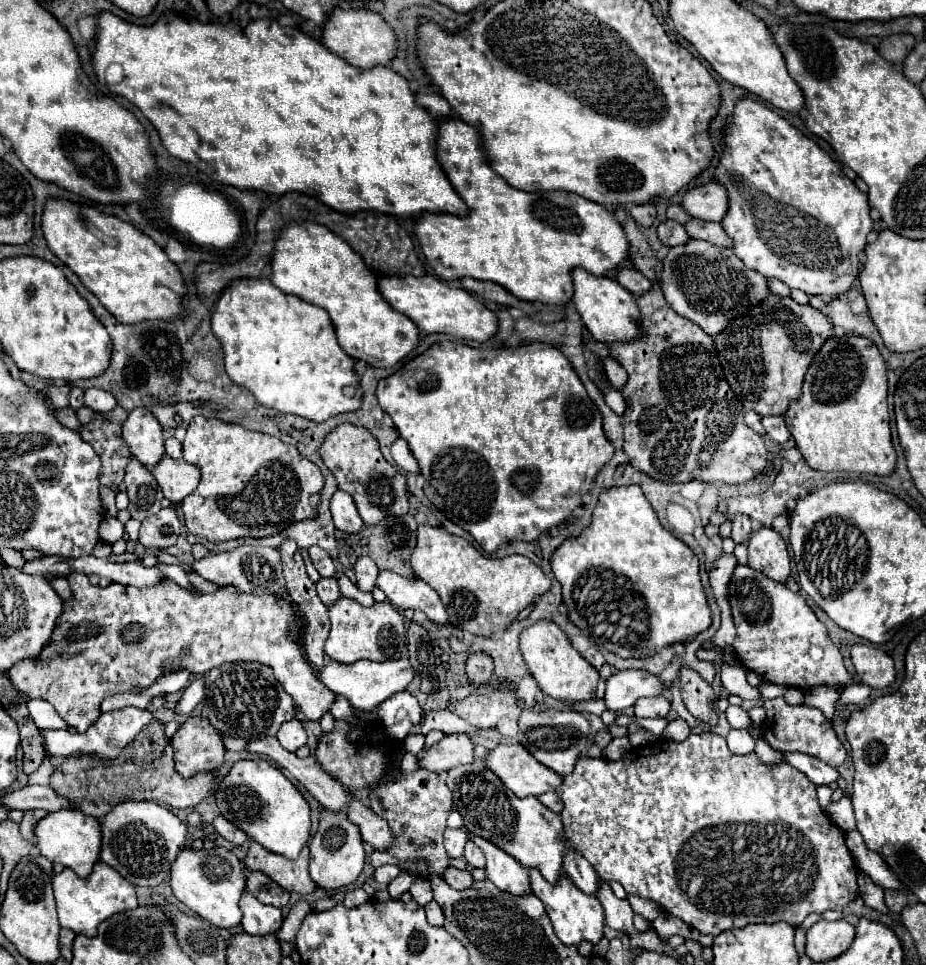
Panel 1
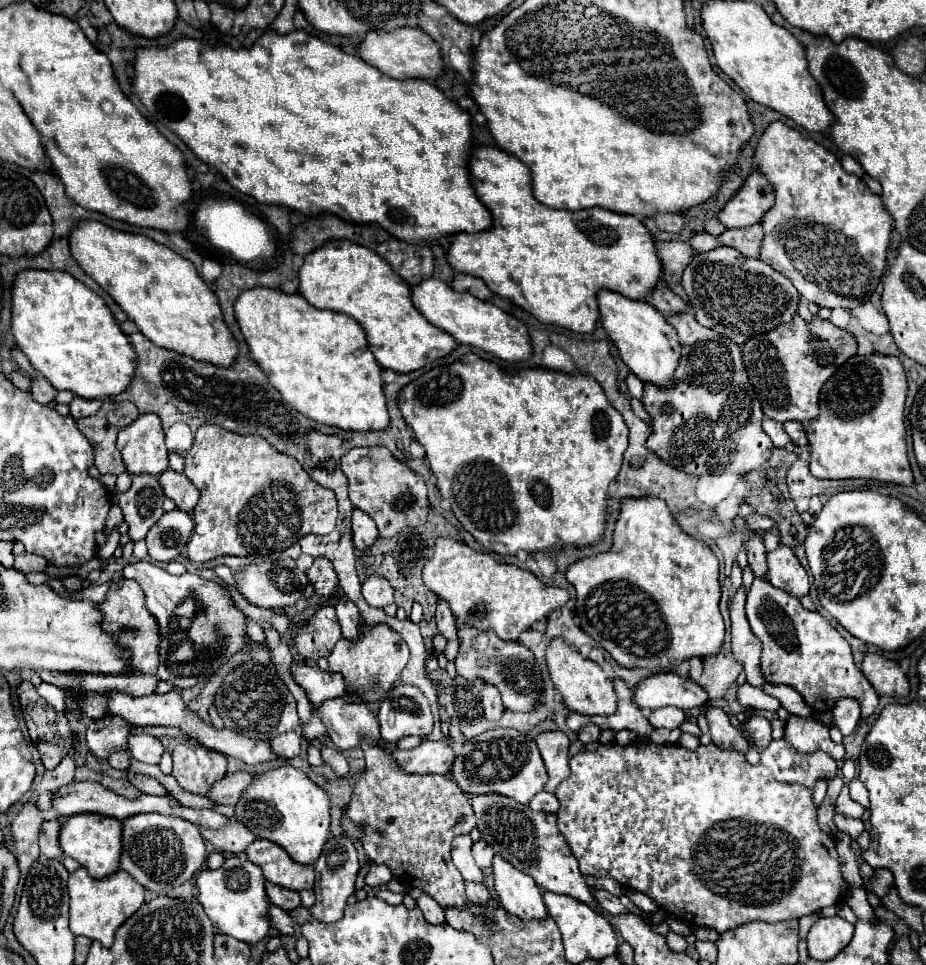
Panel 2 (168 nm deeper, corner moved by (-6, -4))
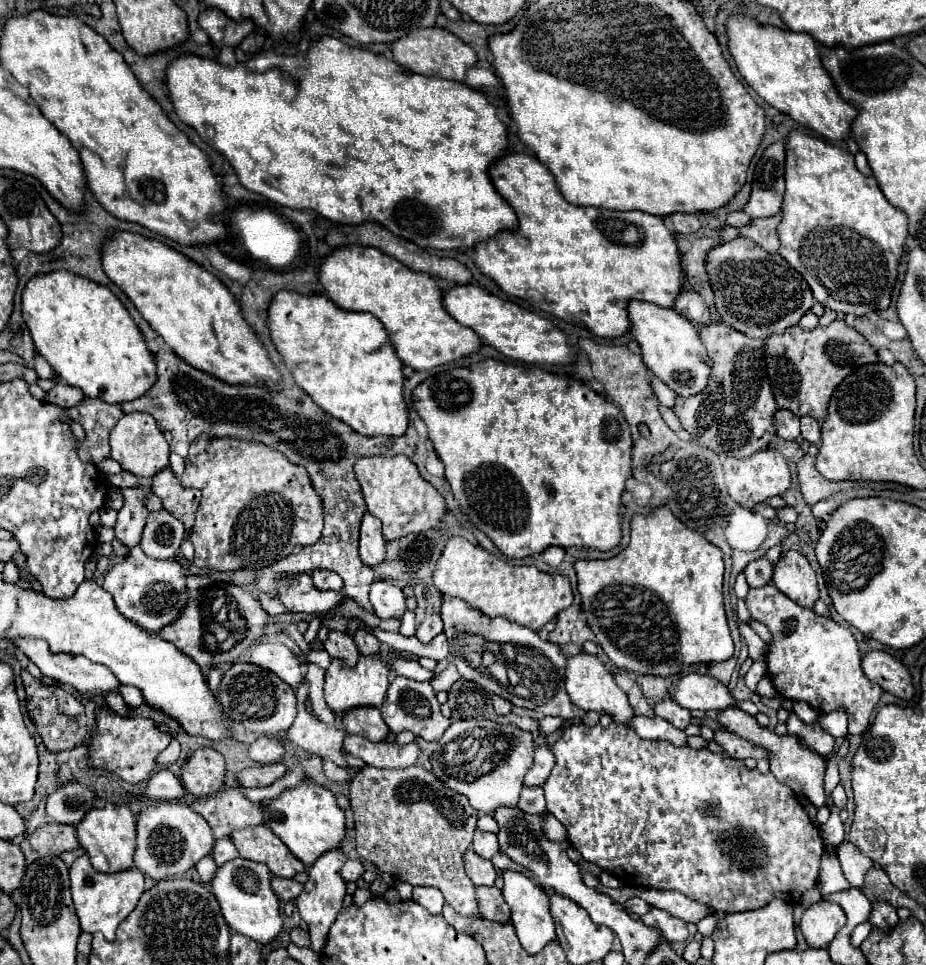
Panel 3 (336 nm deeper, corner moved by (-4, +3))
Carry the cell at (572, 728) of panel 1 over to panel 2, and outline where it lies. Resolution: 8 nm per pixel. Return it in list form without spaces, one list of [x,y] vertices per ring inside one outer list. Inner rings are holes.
[[[551,729],[551,731],[537,733],[535,743],[541,751],[541,757],[549,773],[549,783],[545,785],[545,791],[555,791],[555,787],[571,775],[569,771],[569,743],[571,741],[561,729]]]

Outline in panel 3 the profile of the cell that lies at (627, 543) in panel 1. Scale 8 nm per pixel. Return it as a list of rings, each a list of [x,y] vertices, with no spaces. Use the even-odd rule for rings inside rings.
[[[655,508],[647,516],[635,514],[631,520],[631,542],[623,552],[611,560],[579,560],[575,562],[575,572],[587,624],[605,654],[619,668],[669,678],[693,664],[725,662],[733,656],[735,648],[723,606],[723,552],[677,520],[669,508]]]

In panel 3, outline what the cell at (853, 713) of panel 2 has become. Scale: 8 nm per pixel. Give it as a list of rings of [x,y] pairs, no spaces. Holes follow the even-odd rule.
[[[841,708],[835,712],[829,712],[829,714],[821,714],[819,724],[833,738],[845,738],[847,736],[847,714]]]

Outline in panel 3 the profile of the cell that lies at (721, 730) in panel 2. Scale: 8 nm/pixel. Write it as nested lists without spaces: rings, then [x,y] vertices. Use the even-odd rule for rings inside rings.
[[[725,728],[715,732],[715,738],[717,738],[717,744],[723,746],[723,750],[731,756],[731,758],[739,758],[739,760],[745,760],[745,758],[755,758],[755,760],[761,760],[761,758],[769,758],[769,750],[763,748],[763,746],[757,746],[749,740],[743,740],[731,732],[727,732]]]

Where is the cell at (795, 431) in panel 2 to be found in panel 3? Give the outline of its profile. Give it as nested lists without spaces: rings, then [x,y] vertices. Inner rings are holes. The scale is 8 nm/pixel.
[[[803,416],[801,418],[801,436],[805,440],[809,440],[811,444],[819,442],[821,440],[821,426],[819,426],[819,422],[815,418],[811,418],[811,416]]]

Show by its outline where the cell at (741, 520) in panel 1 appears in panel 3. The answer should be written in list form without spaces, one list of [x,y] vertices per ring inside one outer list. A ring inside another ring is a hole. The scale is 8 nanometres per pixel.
[[[763,556],[763,558],[751,562],[751,564],[745,568],[745,576],[747,576],[749,588],[757,588],[757,586],[771,584],[773,564],[767,560],[767,556]]]

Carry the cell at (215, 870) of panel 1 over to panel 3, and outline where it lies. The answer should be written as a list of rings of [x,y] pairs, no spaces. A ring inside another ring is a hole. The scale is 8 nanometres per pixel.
[[[235,858],[217,870],[217,874],[211,882],[211,888],[221,904],[221,912],[225,916],[229,928],[233,932],[253,938],[259,944],[269,944],[273,938],[277,938],[281,934],[283,920],[279,914],[279,898],[275,896],[275,892],[271,888],[271,872],[265,864]]]

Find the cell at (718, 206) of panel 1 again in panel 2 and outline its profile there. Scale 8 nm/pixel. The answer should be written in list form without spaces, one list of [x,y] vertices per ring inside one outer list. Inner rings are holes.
[[[753,171],[743,187],[725,203],[725,207],[717,213],[719,223],[725,225],[725,229],[735,227],[749,227],[759,223],[763,213],[773,205],[773,189],[763,179],[759,171]]]

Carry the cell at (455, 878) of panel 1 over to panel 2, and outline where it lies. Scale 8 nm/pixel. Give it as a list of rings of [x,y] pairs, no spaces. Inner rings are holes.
[[[465,881],[465,895],[473,903],[485,903],[491,899],[489,889],[483,883],[473,883],[473,881]]]

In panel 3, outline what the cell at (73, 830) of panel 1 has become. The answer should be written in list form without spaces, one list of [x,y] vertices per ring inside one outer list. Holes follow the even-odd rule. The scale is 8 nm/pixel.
[[[107,804],[105,808],[93,808],[83,818],[83,824],[77,824],[75,828],[79,832],[79,844],[89,854],[97,872],[121,872],[133,868],[137,820],[127,804]]]

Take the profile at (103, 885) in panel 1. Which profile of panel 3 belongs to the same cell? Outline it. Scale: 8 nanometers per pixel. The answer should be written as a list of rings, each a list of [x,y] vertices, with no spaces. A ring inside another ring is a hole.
[[[83,854],[69,868],[69,876],[71,876],[71,894],[73,894],[75,910],[81,922],[81,930],[89,934],[101,932],[107,940],[115,940],[115,930],[119,922],[133,912],[141,894],[145,892],[143,874],[137,868],[115,872],[115,874],[103,874],[103,872],[97,872],[91,866],[89,856]]]

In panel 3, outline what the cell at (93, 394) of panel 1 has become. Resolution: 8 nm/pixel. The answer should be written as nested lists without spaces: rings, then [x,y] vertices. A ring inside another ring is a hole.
[[[57,384],[53,386],[47,394],[45,394],[45,402],[61,406],[61,408],[71,408],[75,406],[79,400],[83,400],[83,392],[79,392],[79,388],[69,386],[69,384]]]

